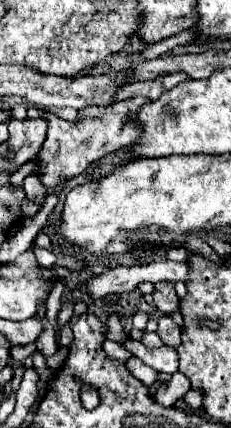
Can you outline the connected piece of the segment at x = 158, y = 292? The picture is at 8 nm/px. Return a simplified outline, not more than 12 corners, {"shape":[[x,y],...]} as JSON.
{"shape":[[155,283],[153,299],[165,315],[179,311],[173,283]]}

